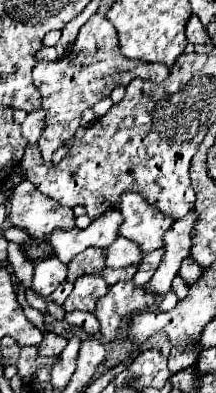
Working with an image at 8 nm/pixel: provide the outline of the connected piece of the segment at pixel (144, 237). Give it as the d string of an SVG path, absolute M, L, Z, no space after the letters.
M124 193L118 211L124 217L118 229L120 235L134 241L144 255L162 247L162 233L170 229L174 221L162 213L156 213L156 209L138 193Z

